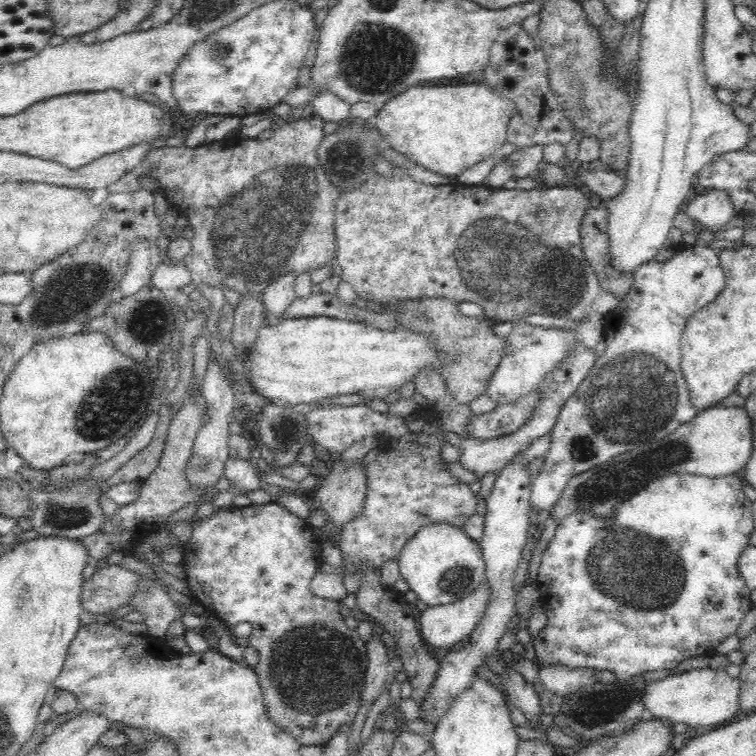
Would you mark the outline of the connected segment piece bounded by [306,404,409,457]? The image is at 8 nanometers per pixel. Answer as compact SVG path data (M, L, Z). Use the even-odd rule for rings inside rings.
M366 404L353 406L323 405L313 411L306 412L306 423L308 423L312 443L317 443L322 448L326 448L333 457L337 457L346 451L354 442L370 435L376 435L379 432L384 433L386 437L401 437L409 432L404 417L392 413L378 413Z

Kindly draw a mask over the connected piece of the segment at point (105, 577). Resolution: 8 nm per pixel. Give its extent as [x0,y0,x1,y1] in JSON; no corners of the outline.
[81,565,142,615]

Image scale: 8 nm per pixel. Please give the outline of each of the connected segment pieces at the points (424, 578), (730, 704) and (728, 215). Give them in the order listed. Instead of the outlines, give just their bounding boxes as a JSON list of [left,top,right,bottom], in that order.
[[397,524,485,607],[640,668,740,727],[684,190,736,233]]

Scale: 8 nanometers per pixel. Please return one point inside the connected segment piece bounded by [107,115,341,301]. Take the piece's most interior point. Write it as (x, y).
(259, 209)

